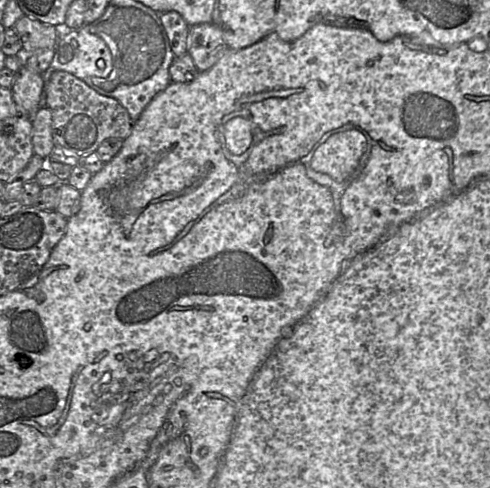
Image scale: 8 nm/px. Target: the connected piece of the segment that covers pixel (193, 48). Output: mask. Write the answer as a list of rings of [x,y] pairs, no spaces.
[[[212,24],[189,26],[188,51],[198,72],[210,69],[227,51],[221,30]]]

